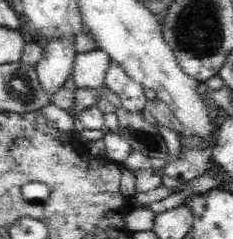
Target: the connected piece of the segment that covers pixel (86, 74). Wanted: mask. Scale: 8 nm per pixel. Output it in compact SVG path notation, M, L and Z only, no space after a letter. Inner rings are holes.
M99 49L77 54L70 86L74 89L98 89L105 84L105 74L110 66L110 56Z

